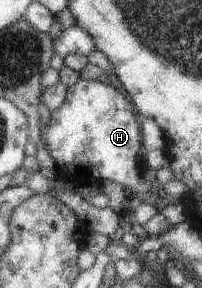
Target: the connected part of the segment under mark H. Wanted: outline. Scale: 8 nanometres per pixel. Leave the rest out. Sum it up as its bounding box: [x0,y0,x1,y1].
[39,78,186,212]

